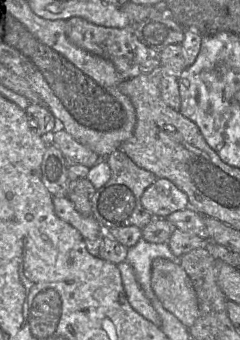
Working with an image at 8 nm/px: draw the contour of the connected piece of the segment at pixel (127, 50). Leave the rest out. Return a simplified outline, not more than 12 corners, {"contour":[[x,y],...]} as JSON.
{"contour":[[66,20],[76,46],[110,61],[123,80],[160,66],[134,24]]}

